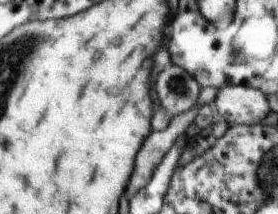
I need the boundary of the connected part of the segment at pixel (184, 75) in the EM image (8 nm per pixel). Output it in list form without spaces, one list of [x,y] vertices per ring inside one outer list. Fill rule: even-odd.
[[[170,66],[158,74],[154,84],[158,100],[160,100],[160,114],[152,118],[154,130],[168,128],[174,116],[194,108],[198,102],[200,86],[189,72],[184,72],[178,66]]]

